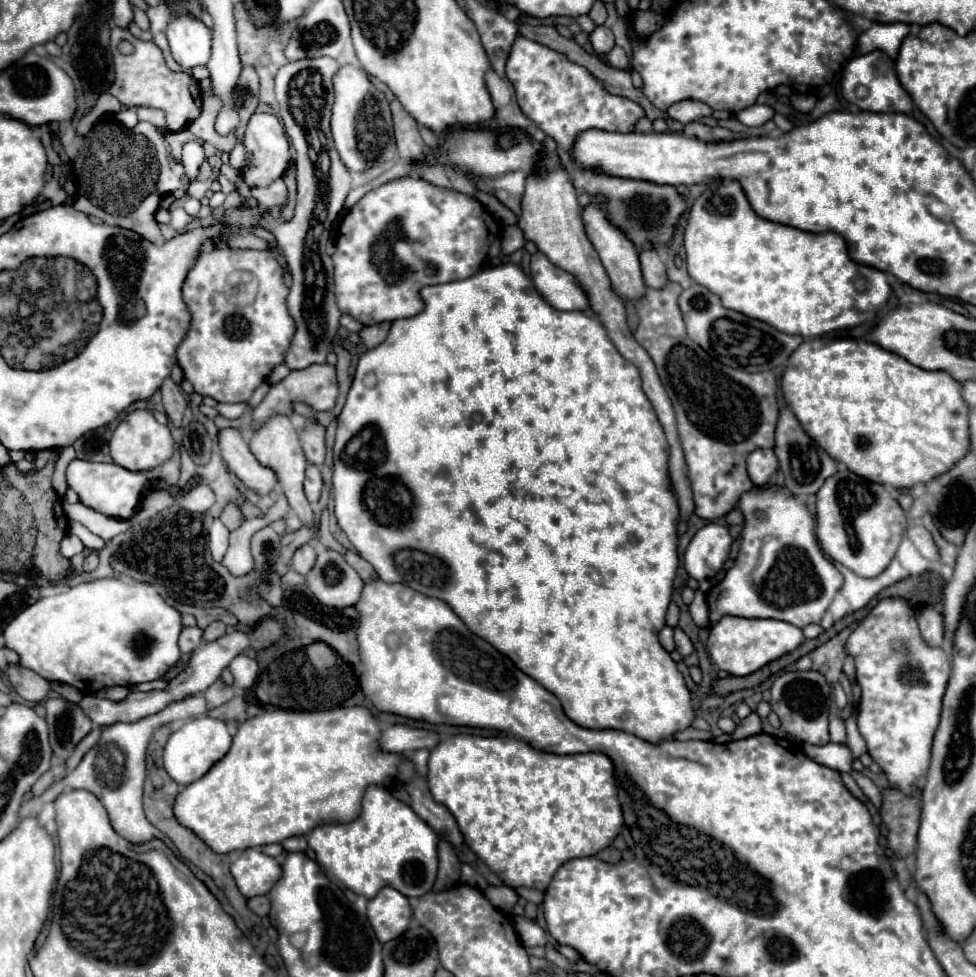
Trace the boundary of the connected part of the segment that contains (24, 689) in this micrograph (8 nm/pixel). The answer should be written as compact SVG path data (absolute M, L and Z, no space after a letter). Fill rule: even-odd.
M19 664L17 666L9 666L7 668L7 676L9 676L13 688L17 690L17 694L23 696L25 700L41 702L51 692L51 682L49 680L37 676L35 672L29 672L27 668L21 668Z

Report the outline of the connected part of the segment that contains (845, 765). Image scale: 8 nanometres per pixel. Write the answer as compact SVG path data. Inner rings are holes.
M827 742L825 746L813 746L813 744L805 744L803 752L817 764L823 764L831 770L837 772L851 772L853 770L853 752L849 750L849 746L845 744L837 744L837 742Z

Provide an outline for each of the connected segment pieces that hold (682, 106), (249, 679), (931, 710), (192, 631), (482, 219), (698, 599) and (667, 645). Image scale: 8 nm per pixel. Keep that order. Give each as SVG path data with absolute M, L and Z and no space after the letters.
M683 100L669 108L669 118L679 120L681 124L697 122L699 118L711 118L711 116L713 108L709 108L705 102L695 102L695 100Z
M239 654L233 658L233 662L229 664L229 670L235 678L235 688L239 690L249 690L255 680L257 680L257 662L245 654Z
M883 598L873 610L869 610L869 614L857 624L857 628L847 638L845 652L853 656L857 668L857 684L861 686L857 726L867 742L871 758L885 772L891 788L903 792L905 796L921 792L921 784L925 782L925 774L931 762L931 742L939 724L941 698L949 680L949 654L943 648L929 646L923 640L915 618L915 608L905 598Z
M183 628L179 634L179 650L181 654L191 654L201 646L201 628Z
M405 176L367 192L341 222L337 250L331 256L339 310L353 316L363 326L417 316L423 310L419 298L423 286L463 280L479 270L487 256L489 236L495 234L495 226L495 220L479 202L465 194L437 188L421 178Z
M701 590L695 592L695 598L689 606L691 618L699 628L707 628L709 626L709 612L707 612L707 604L705 604L705 594Z
M665 626L665 628L659 632L659 642L661 642L661 646L663 646L667 652L673 652L673 650L675 650L675 644L673 644L673 628L671 628L671 626Z

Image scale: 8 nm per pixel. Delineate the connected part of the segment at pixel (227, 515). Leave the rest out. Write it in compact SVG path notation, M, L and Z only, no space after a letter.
M227 506L221 514L221 520L233 530L233 528L239 528L241 526L241 512L235 508L235 506Z

